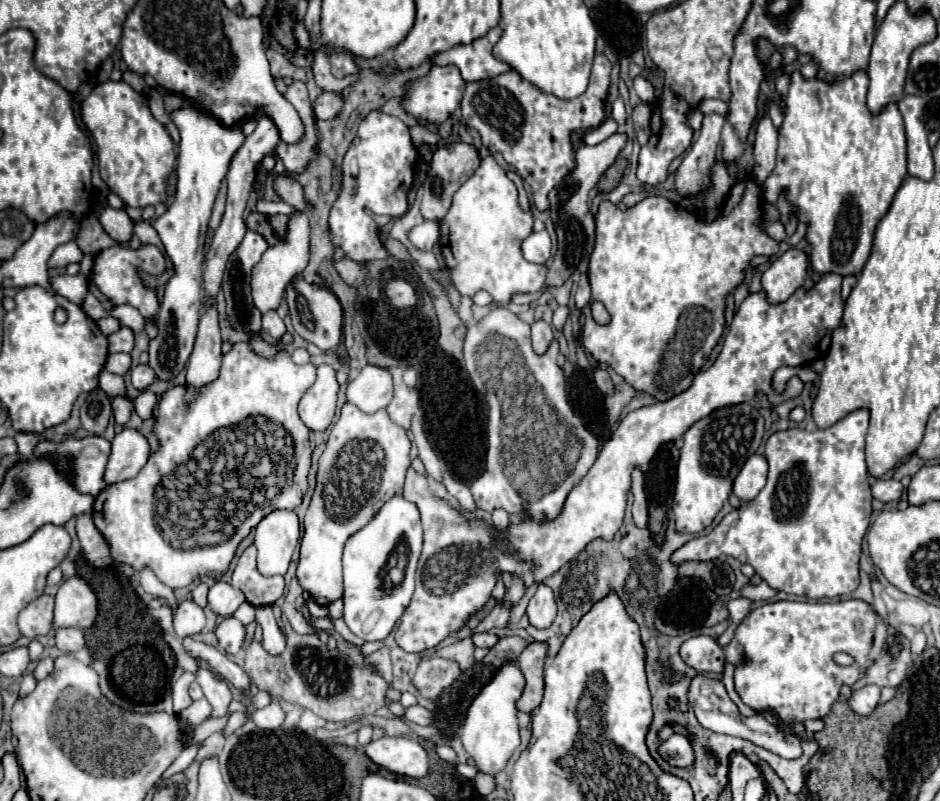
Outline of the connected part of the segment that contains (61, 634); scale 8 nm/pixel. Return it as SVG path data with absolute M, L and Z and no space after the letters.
M62 628L56 632L56 646L62 652L78 652L84 648L84 632L80 628Z

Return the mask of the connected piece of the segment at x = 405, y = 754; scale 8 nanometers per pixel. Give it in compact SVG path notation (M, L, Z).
M384 736L380 740L372 740L364 752L374 764L394 774L408 778L422 778L428 774L426 750L416 740Z

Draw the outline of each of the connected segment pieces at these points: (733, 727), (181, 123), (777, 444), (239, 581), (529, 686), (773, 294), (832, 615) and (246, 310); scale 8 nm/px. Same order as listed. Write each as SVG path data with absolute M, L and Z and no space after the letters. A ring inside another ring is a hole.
M696 676L692 678L692 684L690 684L690 690L688 690L688 700L690 700L690 706L698 718L698 722L712 730L712 732L720 732L720 734L732 734L732 736L738 736L738 738L744 738L744 740L750 740L774 754L778 754L780 758L800 758L802 750L800 750L800 740L796 736L790 736L790 734L784 734L780 732L776 726L772 726L770 722L764 720L762 714L756 714L756 716L742 716L736 708L736 704L728 698L728 692L724 688L724 684L720 680L714 680L714 678L708 678L708 676Z
M186 106L176 112L172 112L172 120L180 130L180 152L178 152L178 184L176 184L176 196L172 202L172 208L168 208L160 218L156 218L154 226L160 224L158 236L162 244L168 248L172 246L172 266L174 274L170 276L164 298L158 312L158 336L150 340L150 368L156 372L158 378L172 380L180 374L184 368L192 344L196 338L196 328L200 320L200 306L204 298L202 288L202 262L204 262L204 240L208 230L208 220L212 214L212 206L216 200L216 194L220 190L220 184L228 172L228 164L240 144L244 142L244 134L240 126L226 128L216 118Z
M858 408L850 414L846 414L842 420L838 420L836 424L832 424L830 428L824 430L816 430L816 432L806 432L800 428L790 428L784 432L776 432L768 438L766 442L766 460L768 460L768 482L766 486L760 490L760 494L754 500L742 502L738 508L734 508L730 514L726 514L722 518L722 522L706 536L698 536L694 540L690 540L688 544L684 544L684 548L676 550L672 554L672 560L676 560L676 564L686 562L686 560L716 560L720 556L734 556L740 562L748 562L750 566L754 566L756 574L762 576L764 582L768 582L774 590L782 590L786 594L796 594L796 596L806 596L806 598L836 598L836 596L846 596L852 594L858 588L858 560L860 560L860 544L862 538L868 530L870 524L870 514L872 514L872 494L870 494L870 484L866 484L868 480L868 470L866 470L866 460L864 460L864 438L868 432L868 420L870 420L870 412L868 408Z
M250 546L238 558L232 574L232 586L242 590L252 606L270 606L284 594L284 578L266 578L256 568L256 548Z
M532 642L524 648L524 652L516 658L516 666L524 674L526 686L522 696L516 700L516 708L522 712L532 712L544 694L544 662L546 662L544 644Z
M788 250L780 258L772 260L760 278L768 304L780 304L788 300L790 294L804 284L806 270L808 258L802 250Z
M848 598L848 600L838 600L838 602L774 602L774 604L764 604L764 606L756 608L756 610L752 610L752 612L738 624L738 628L736 628L732 640L730 640L726 646L722 646L722 644L718 642L718 638L712 638L712 636L694 636L694 638L688 638L688 640L680 646L680 656L682 656L682 660L684 660L688 666L692 666L692 668L698 670L698 672L716 672L716 674L722 674L722 672L724 672L724 662L732 662L732 664L736 666L736 670L734 670L734 686L736 686L736 692L738 692L738 696L742 698L742 702L748 704L750 708L754 708L756 712L762 712L762 710L766 710L766 708L774 708L774 710L778 712L778 716L780 716L788 726L792 726L792 724L800 724L802 720L824 718L824 716L830 712L830 706L838 700L838 690L840 690L840 686L842 686L842 684L852 686L852 684L864 674L864 670L866 670L866 656L868 656L868 652L870 652L870 648L872 648L872 642L874 642L874 628L876 628L876 612L874 612L872 606L870 606L868 602L864 602L864 600L852 600L852 598ZM836 652L846 652L846 654L850 654L850 656L856 660L856 664L854 664L852 668L838 666L838 664L832 660ZM740 654L746 654L746 656L750 658L750 662L748 662L748 664L742 664L742 662L740 662Z
M246 232L240 246L228 258L224 280L222 280L222 292L224 292L224 298L226 298L228 320L230 320L232 328L238 330L238 332L250 332L252 334L252 332L258 332L262 328L262 312L254 306L254 300L252 300L250 274L252 274L254 264L260 262L260 256L266 248L268 248L268 244L264 244L264 238L258 232Z

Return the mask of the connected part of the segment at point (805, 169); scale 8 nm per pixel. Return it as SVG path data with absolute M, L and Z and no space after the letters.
M796 70L792 74L792 82L790 82L790 90L786 94L786 116L784 116L784 124L782 124L782 130L780 130L780 144L778 144L778 158L776 158L776 168L772 172L772 176L764 182L764 198L770 200L770 202L776 202L778 196L782 192L786 192L786 200L790 204L796 206L796 212L794 216L798 218L798 222L806 224L808 230L806 230L806 240L808 244L812 246L812 252L810 252L810 266L814 272L818 272L820 276L824 274L838 274L838 276L848 276L848 274L854 274L858 276L872 252L872 242L874 242L874 230L878 226L878 222L884 218L884 214L888 212L892 200L894 200L894 194L898 192L900 184L904 182L904 178L908 176L906 172L906 136L904 136L904 122L902 122L902 116L898 112L898 106L896 104L890 104L888 108L884 108L878 116L872 116L866 108L866 90L868 90L868 74L864 70L858 70L852 78L840 78L832 84L826 84L818 78L812 78L812 80L804 80L800 76L800 72Z

